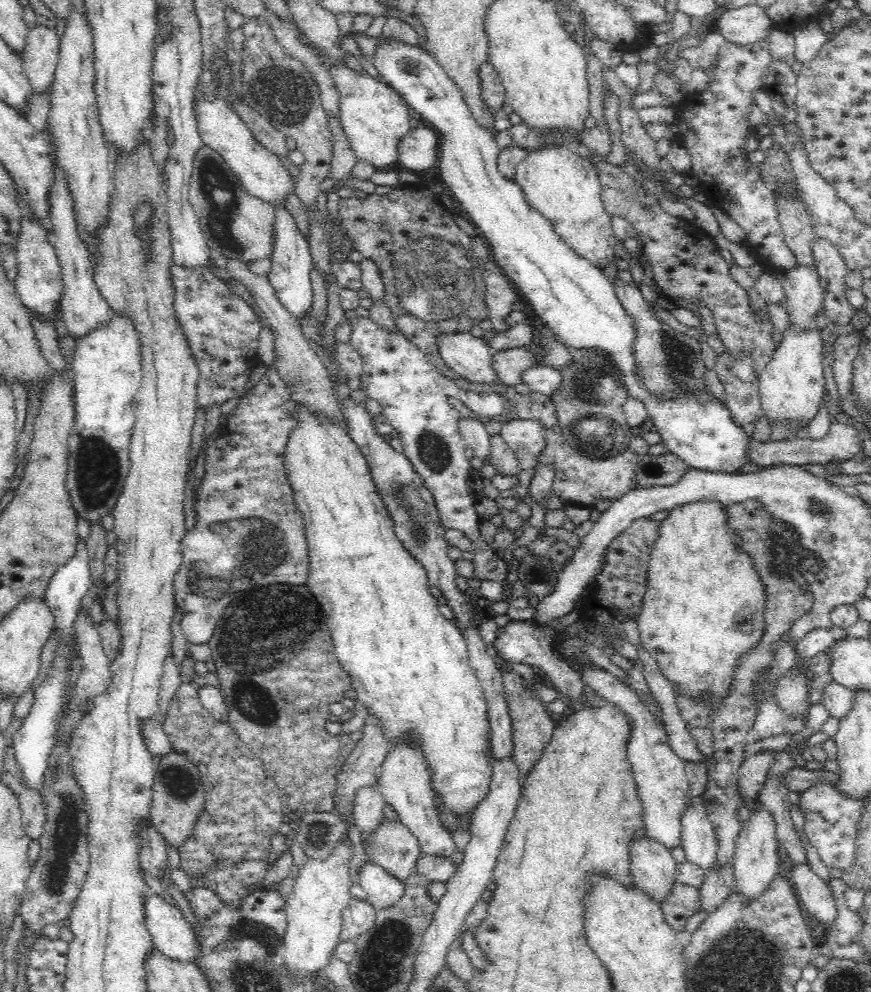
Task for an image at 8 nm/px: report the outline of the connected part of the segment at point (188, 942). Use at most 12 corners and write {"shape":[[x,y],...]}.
{"shape":[[147,888],[143,915],[153,946],[194,963],[194,931],[178,908]]}

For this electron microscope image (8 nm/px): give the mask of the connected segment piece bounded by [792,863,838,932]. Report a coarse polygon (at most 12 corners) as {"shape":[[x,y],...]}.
{"shape":[[795,863],[797,899],[828,932],[838,909],[827,882]]}

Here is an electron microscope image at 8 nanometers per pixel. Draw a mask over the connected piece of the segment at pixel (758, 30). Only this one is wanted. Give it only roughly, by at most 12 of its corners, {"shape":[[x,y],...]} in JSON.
{"shape":[[752,4],[724,9],[716,24],[738,47],[765,40],[775,27]]}

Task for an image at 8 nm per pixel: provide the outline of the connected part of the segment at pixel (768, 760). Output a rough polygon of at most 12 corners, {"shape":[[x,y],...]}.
{"shape":[[775,752],[754,754],[737,775],[742,801],[757,802]]}

